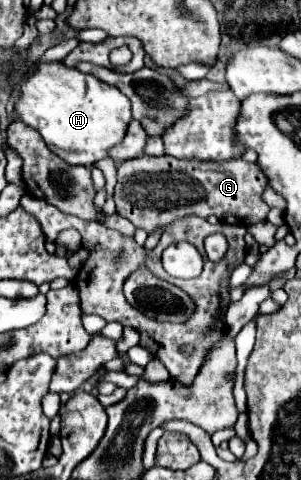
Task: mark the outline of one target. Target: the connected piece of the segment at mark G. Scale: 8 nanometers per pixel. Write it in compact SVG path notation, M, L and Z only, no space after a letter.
M141 155L137 159L123 161L117 167L115 205L121 217L129 219L137 229L147 231L149 235L157 227L163 227L187 215L215 215L223 223L249 227L259 221L265 221L269 213L269 207L263 201L263 191L267 187L269 181L265 173L257 169L257 163L247 163L245 159L213 163L175 159L169 155Z

